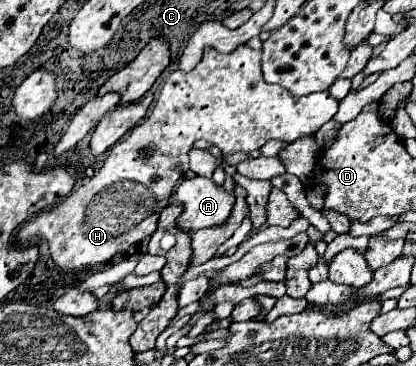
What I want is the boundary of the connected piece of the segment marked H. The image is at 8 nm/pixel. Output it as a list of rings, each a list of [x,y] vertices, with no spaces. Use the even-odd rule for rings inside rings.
[[[247,45],[237,47],[237,51],[229,55],[221,55],[217,51],[205,51],[203,59],[189,73],[177,69],[173,71],[157,97],[157,103],[151,115],[133,127],[119,143],[113,145],[111,153],[105,157],[99,173],[89,179],[89,183],[75,189],[63,203],[53,205],[51,211],[43,211],[31,221],[27,221],[19,233],[17,243],[27,243],[31,239],[47,241],[51,259],[57,269],[83,269],[99,263],[111,261],[117,253],[127,253],[131,247],[139,245],[143,239],[151,237],[157,229],[159,213],[169,205],[169,195],[175,185],[183,179],[183,173],[189,170],[189,149],[193,141],[205,139],[217,145],[223,153],[233,151],[257,151],[269,139],[279,139],[285,143],[295,141],[303,135],[313,135],[337,113],[339,101],[323,93],[309,93],[301,99],[293,99],[285,87],[269,85],[261,73],[261,51],[253,51]]]

